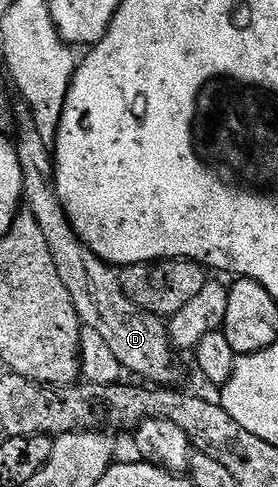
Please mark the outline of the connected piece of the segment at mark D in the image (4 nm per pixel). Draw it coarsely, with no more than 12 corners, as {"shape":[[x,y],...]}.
{"shape":[[16,110],[24,208],[80,324],[126,374],[176,382],[166,322],[123,295],[118,270],[75,235],[51,146]]}

